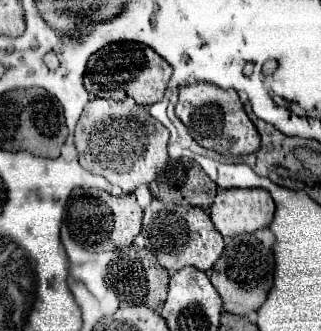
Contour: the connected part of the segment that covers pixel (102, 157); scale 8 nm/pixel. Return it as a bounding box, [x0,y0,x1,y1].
[76,99,170,193]

